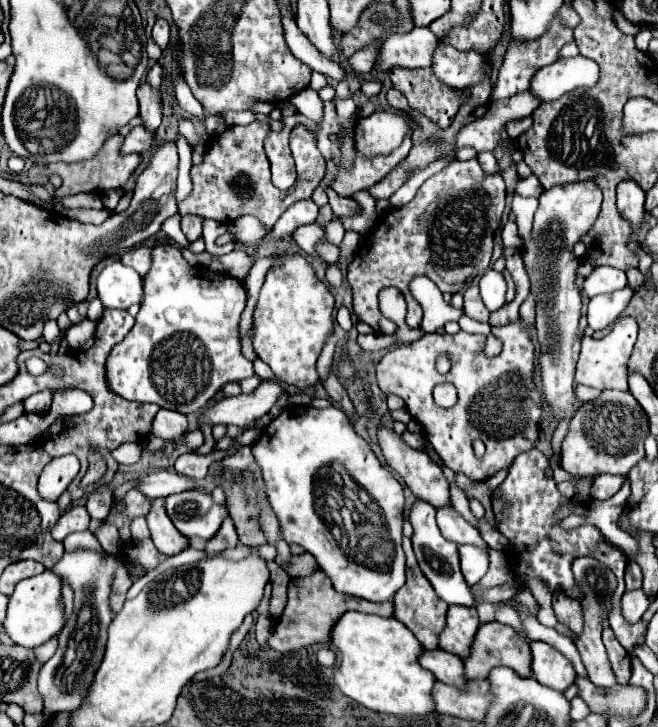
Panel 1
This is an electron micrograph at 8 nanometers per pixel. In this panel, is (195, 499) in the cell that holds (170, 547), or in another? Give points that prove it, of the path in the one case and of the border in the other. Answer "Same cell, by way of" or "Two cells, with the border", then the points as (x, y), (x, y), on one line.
Two cells, with the border (165, 499), (165, 511), (172, 524), (186, 538), (192, 541)

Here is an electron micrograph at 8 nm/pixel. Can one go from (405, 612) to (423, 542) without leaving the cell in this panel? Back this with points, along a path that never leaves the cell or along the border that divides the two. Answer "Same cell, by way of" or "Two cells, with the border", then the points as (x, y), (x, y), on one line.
Two cells, with the border (411, 539), (413, 551), (422, 574), (430, 581), (436, 594), (449, 605)

